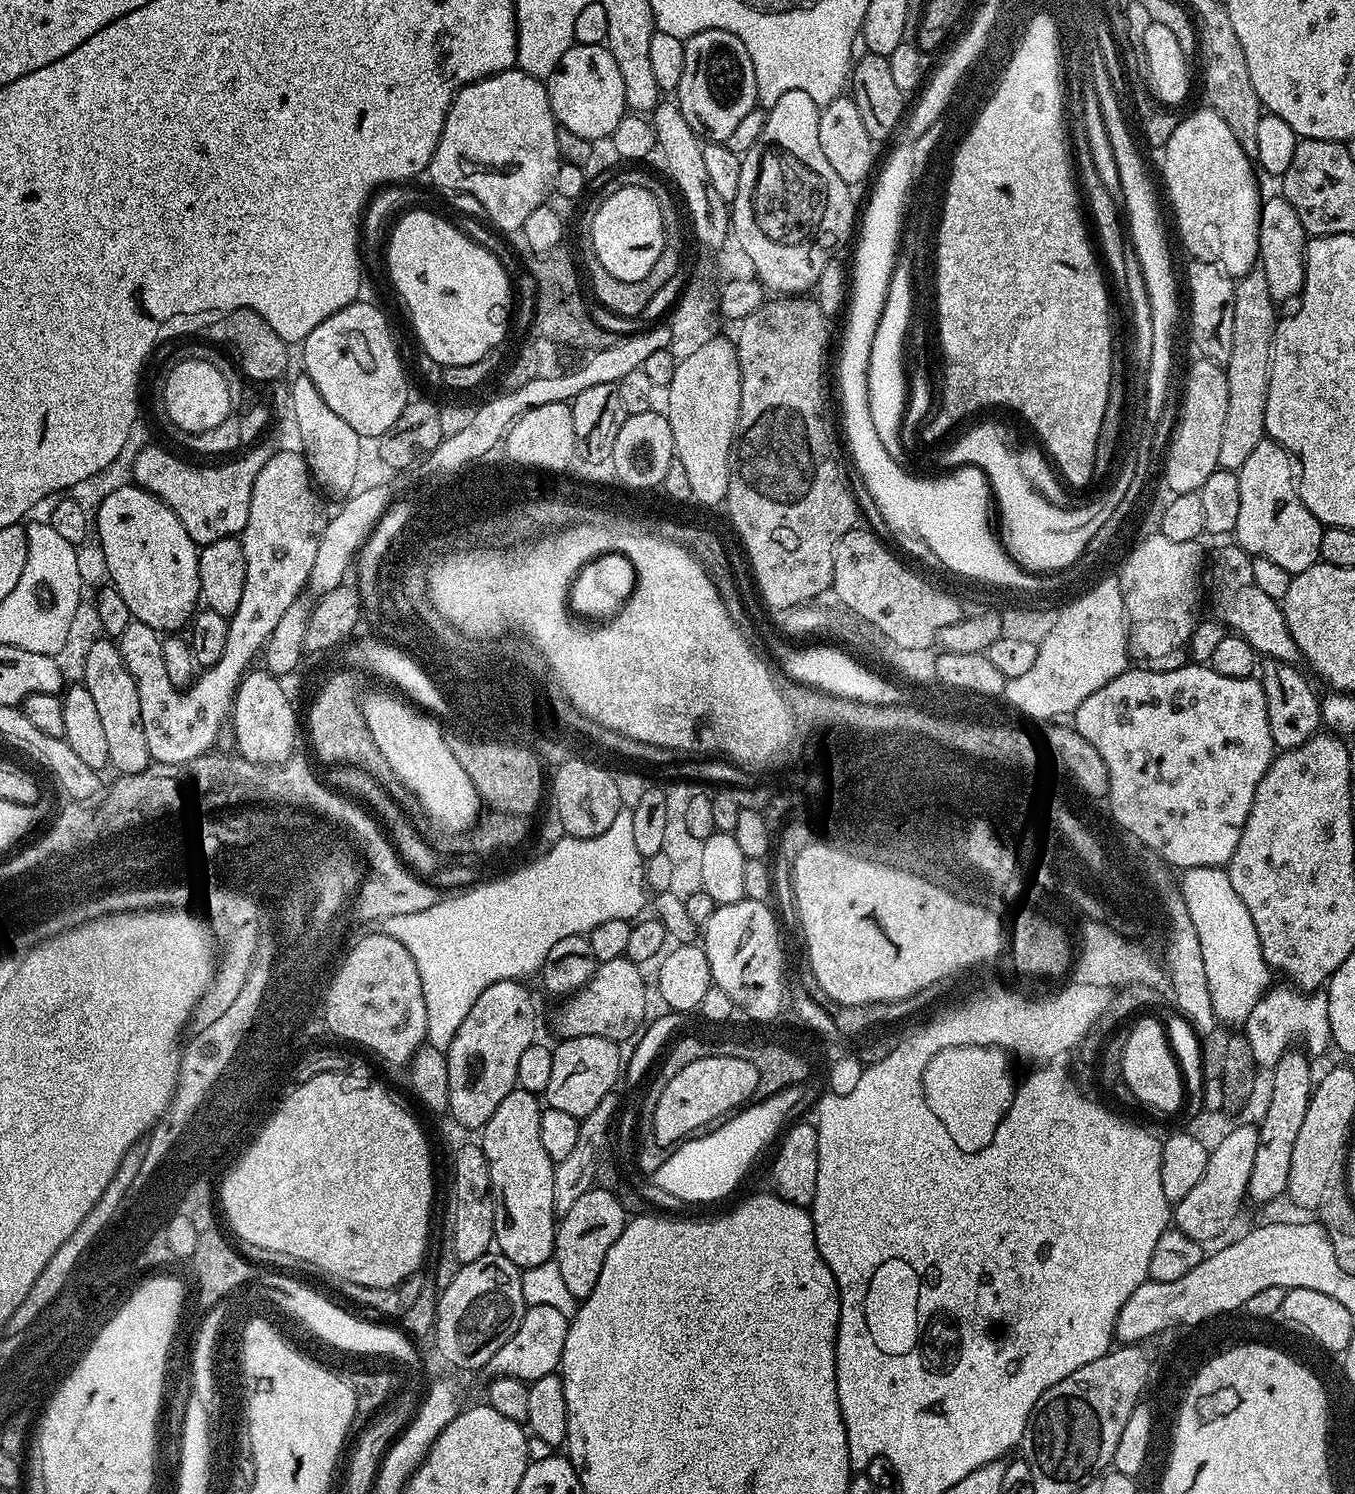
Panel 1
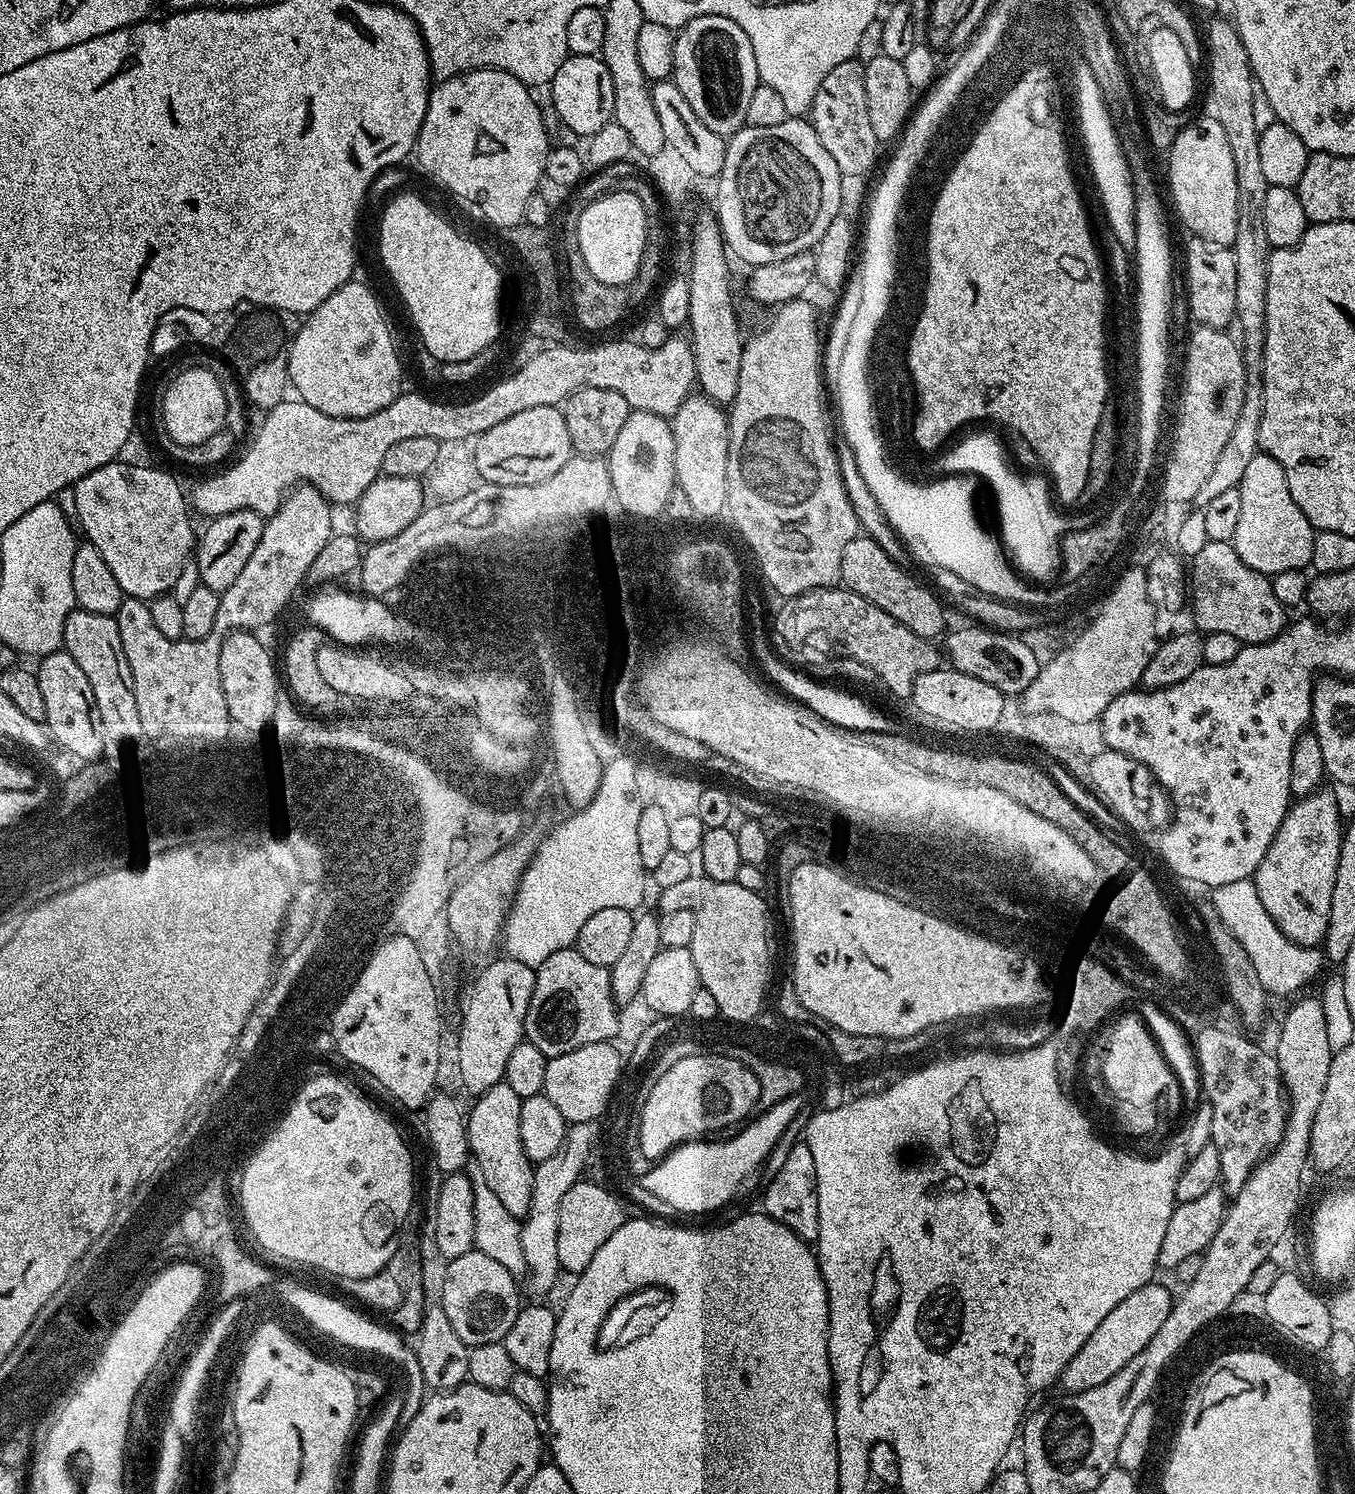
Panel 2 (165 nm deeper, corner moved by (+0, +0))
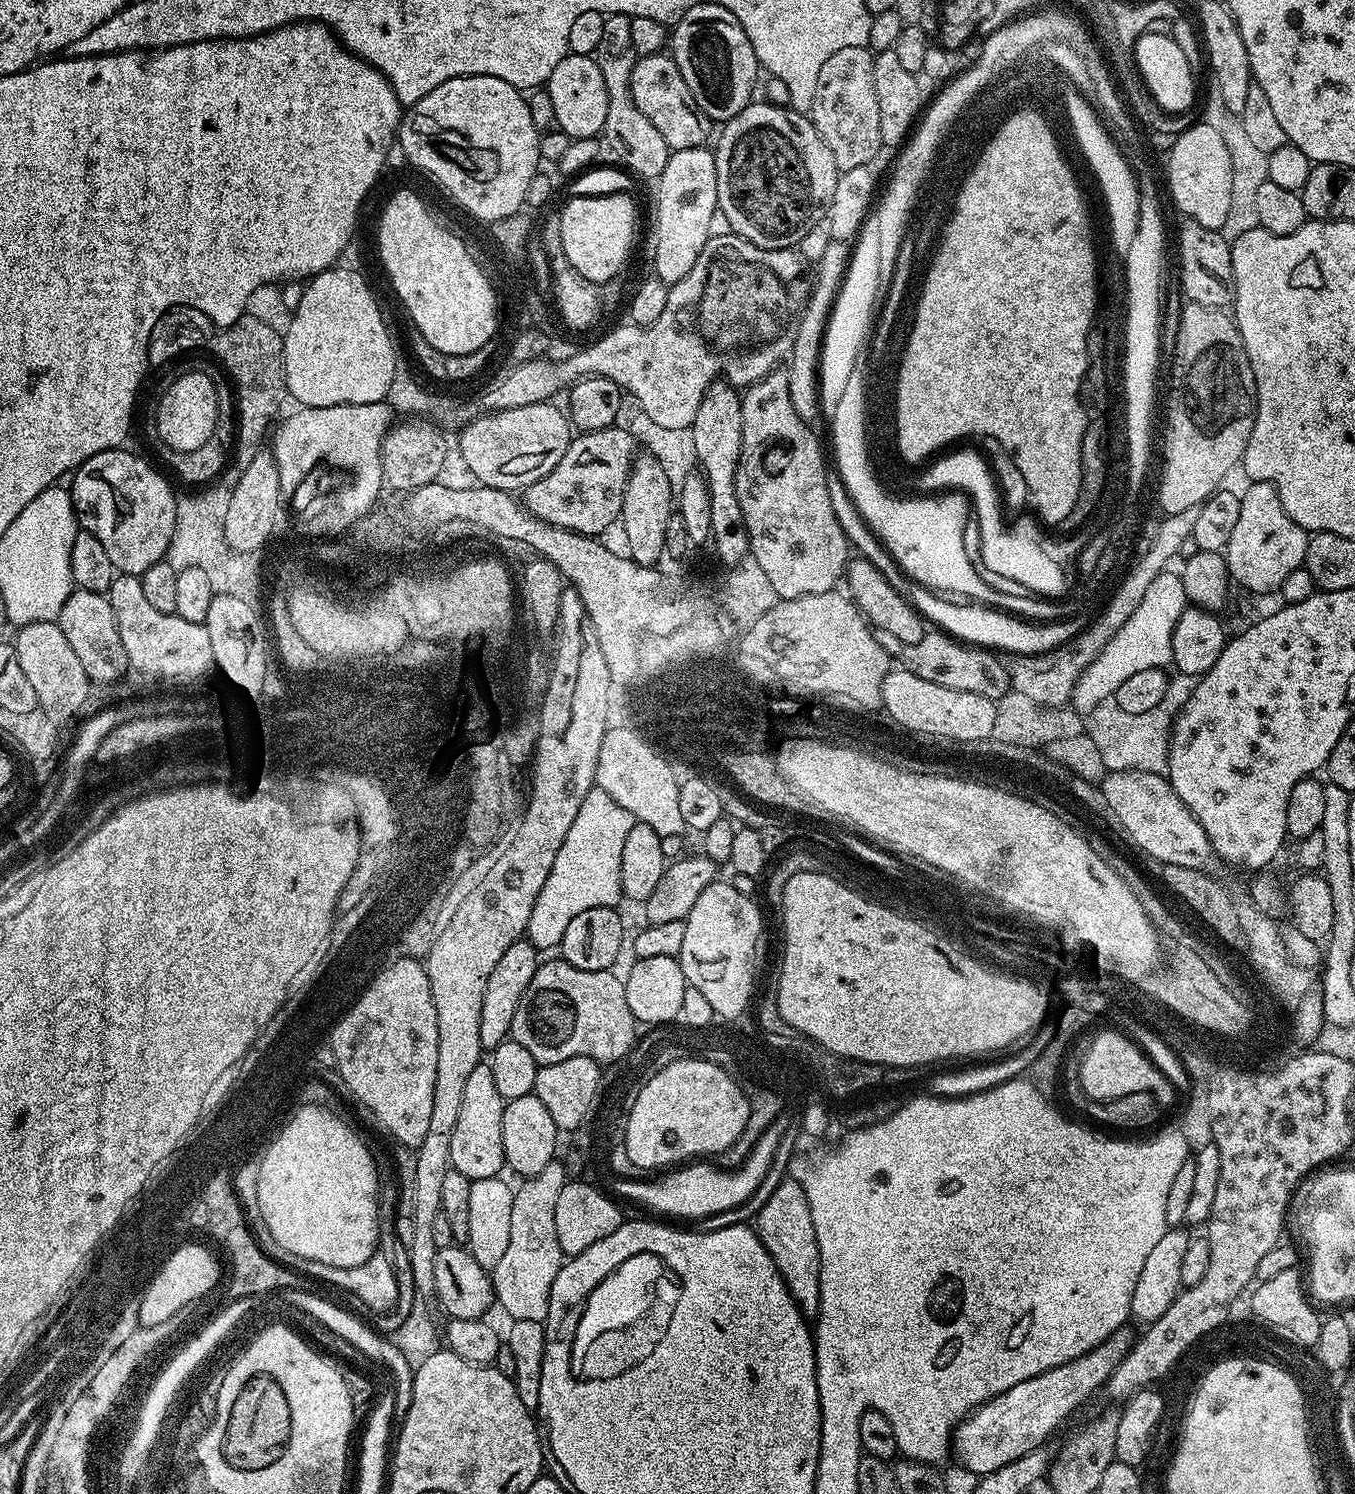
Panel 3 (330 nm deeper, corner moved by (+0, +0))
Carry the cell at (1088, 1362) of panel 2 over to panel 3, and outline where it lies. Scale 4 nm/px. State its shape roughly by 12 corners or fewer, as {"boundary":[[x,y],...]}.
{"boundary":[[1134,1340],[993,1396],[950,1448],[973,1477],[1030,1454],[1108,1383]]}

